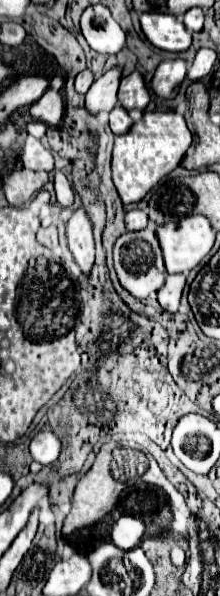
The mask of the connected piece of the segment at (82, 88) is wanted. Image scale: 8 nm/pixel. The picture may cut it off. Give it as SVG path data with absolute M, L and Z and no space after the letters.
M85 69L85 71L81 71L81 73L77 75L77 79L75 79L75 89L77 89L79 93L87 93L87 89L91 87L91 83L93 83L93 73L91 73L89 69Z

